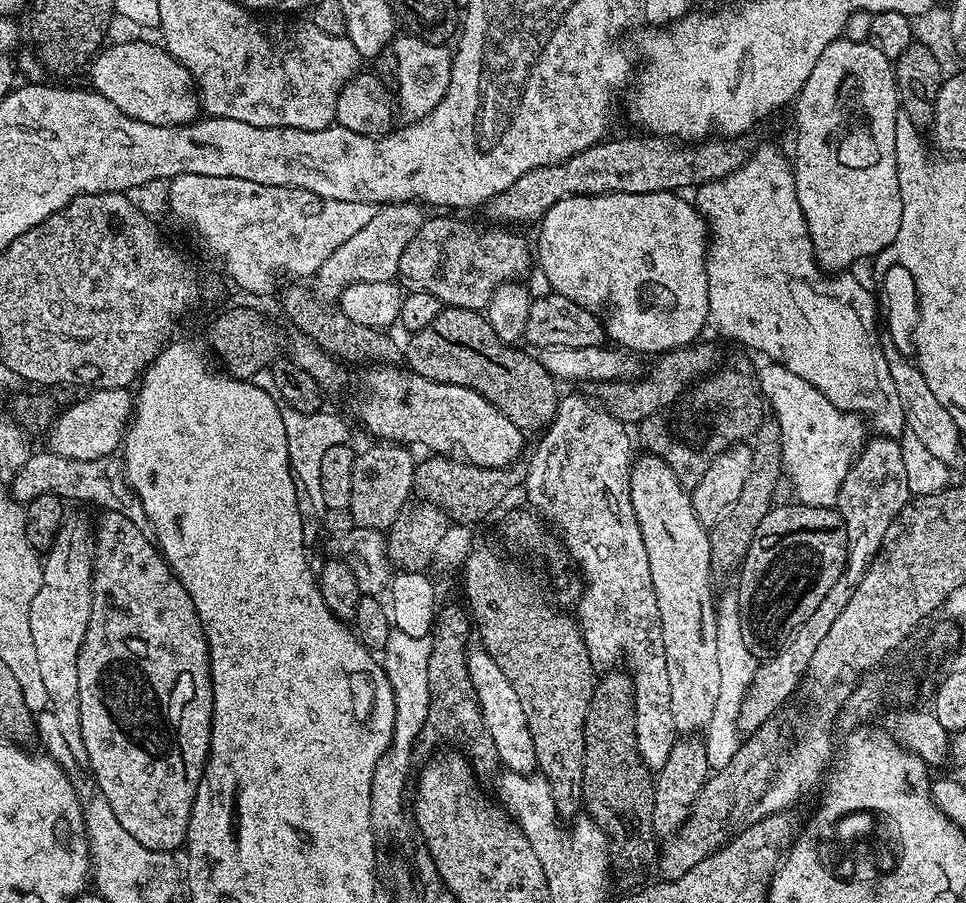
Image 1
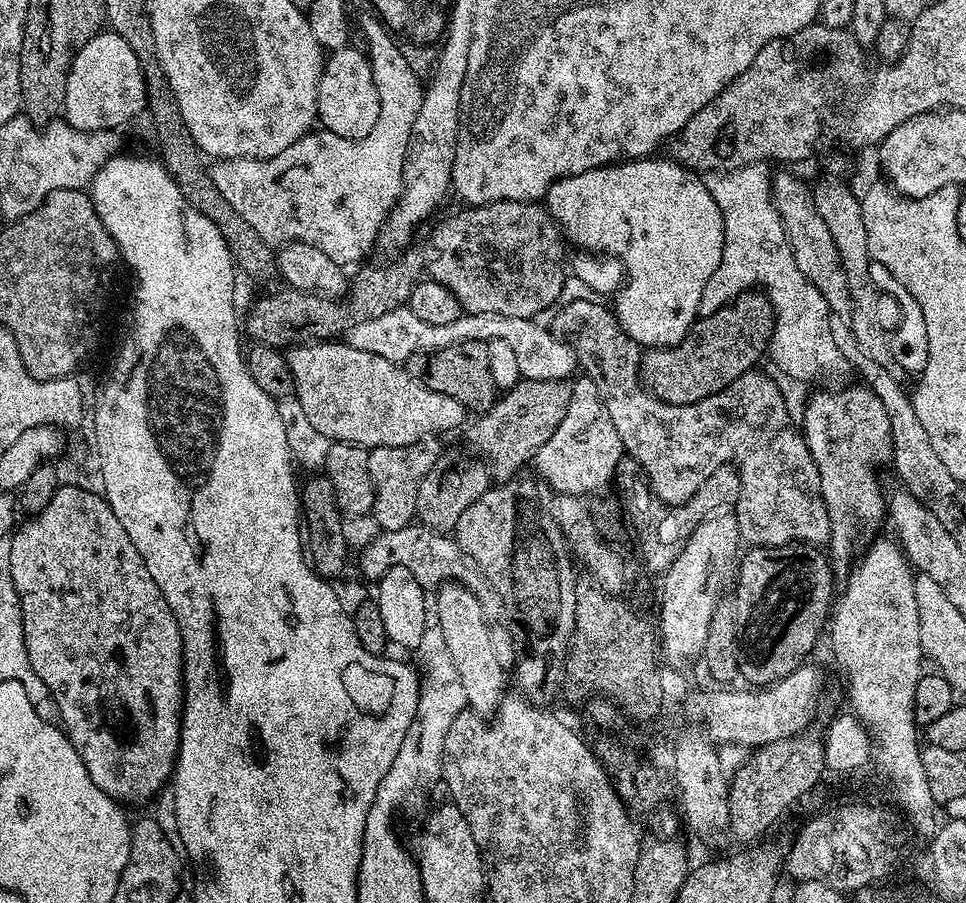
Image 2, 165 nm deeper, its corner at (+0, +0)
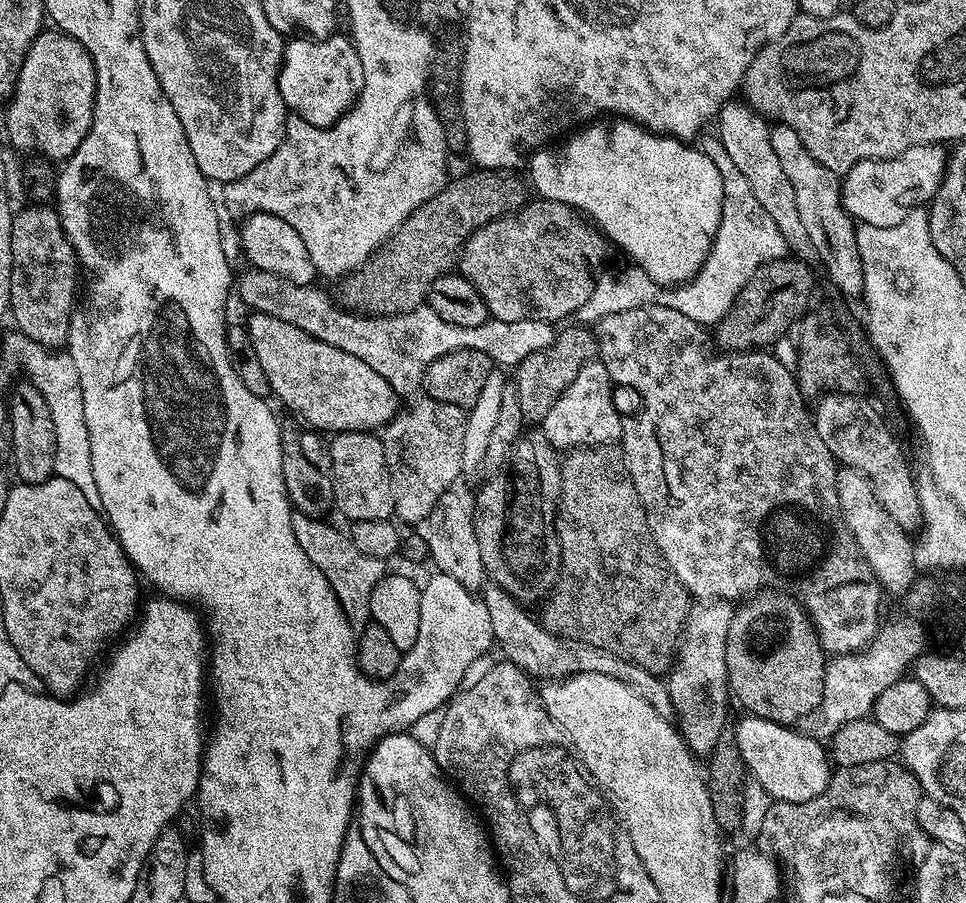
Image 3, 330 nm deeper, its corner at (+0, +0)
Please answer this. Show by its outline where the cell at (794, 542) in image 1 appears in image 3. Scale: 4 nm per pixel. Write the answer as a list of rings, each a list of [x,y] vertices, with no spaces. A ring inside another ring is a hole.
[[[760,590],[755,594],[749,595],[743,601],[741,608],[737,607],[732,613],[730,630],[726,634],[726,670],[728,671],[728,690],[729,693],[745,709],[745,713],[760,716],[764,720],[773,720],[775,724],[795,725],[795,720],[811,717],[812,713],[819,709],[822,702],[822,686],[824,685],[824,670],[826,667],[826,653],[820,644],[820,637],[816,635],[816,629],[803,605],[799,600],[791,598],[789,593],[784,590]]]

